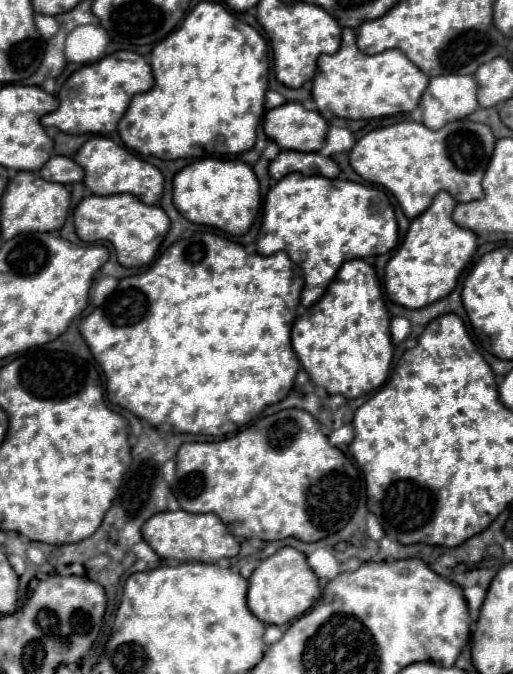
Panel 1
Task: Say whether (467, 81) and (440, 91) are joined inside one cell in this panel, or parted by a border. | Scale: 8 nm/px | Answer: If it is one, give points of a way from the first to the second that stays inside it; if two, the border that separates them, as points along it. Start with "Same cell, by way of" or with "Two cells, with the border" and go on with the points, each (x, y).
Same cell, by way of (451, 90)

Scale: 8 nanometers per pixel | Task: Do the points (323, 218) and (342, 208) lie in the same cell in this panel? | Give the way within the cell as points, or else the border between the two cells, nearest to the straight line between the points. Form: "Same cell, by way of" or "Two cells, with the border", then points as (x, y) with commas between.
Same cell, by way of (332, 214)

